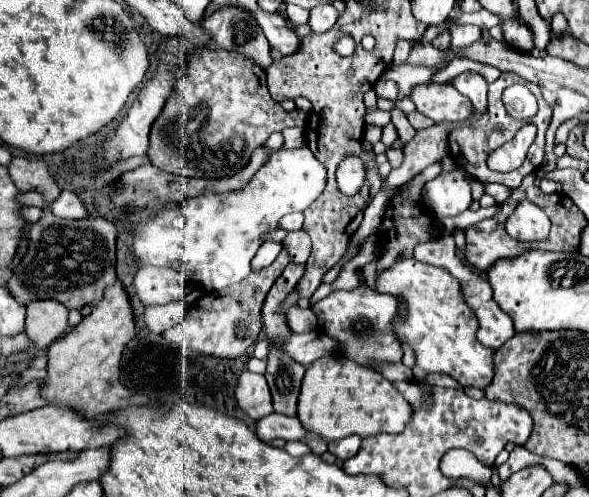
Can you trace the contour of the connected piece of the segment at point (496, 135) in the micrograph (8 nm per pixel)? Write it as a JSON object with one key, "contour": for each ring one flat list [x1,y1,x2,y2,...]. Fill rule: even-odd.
{"contour":[[501,74,495,82,488,86,488,113,490,118,484,127,469,128,469,130,467,130,467,128,465,128,465,130,455,130,455,132,449,134,449,148,451,148,453,160,459,162,459,164,461,164,475,180,479,180,479,182,497,182,497,184,515,188,515,186,519,186,519,184,523,182,523,178,525,178,527,174,535,172,535,170,543,164,543,156,545,156,545,132,547,132,547,126,549,126,549,122,551,122,551,106,547,106,547,102,545,102,543,96,541,96,541,90,539,90,535,84,523,82,523,80,521,80,519,76,515,76,515,74],[513,82,525,84,525,86,537,96,537,100,539,100,539,112,537,112,537,116,533,116,533,124,537,126,537,138,535,138,535,142,531,144,529,154,527,154,523,166,517,168,517,170,513,170,513,176,511,176,511,174,501,174,501,172,489,170,489,166,487,166,487,156,489,156,491,152,495,152,495,148,499,148,499,146,503,146,505,142,509,142,509,140,515,136,515,132,525,124,525,122,513,120,513,118,505,112,505,106,503,106,503,102,501,102,503,90,505,90,507,86,511,86]]}

